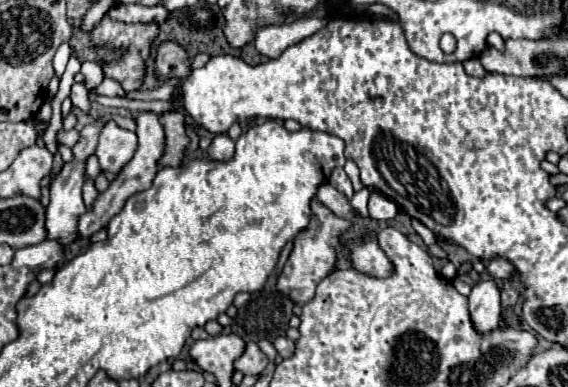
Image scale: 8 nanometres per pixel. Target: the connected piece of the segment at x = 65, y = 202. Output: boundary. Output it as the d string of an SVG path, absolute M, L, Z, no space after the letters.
M106 114L98 120L94 120L92 124L84 126L80 130L80 140L76 142L76 146L72 146L74 158L62 166L62 170L58 172L58 176L54 178L54 182L50 186L50 204L46 208L46 232L48 232L48 238L60 240L64 246L74 242L78 218L86 212L86 206L84 206L84 200L82 200L82 186L84 186L84 180L86 180L86 158L94 154L96 144L98 144L98 136L100 136L102 128L106 126L106 122L110 122L110 120L114 120L120 128L136 130L136 122L130 116L120 116L120 114Z

